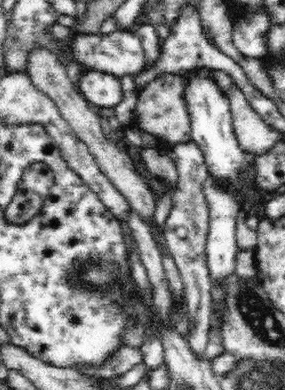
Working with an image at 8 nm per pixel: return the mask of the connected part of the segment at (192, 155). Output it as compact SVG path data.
M194 141L177 144L172 147L164 147L166 153L176 165L178 179L174 183L174 189L170 189L172 208L169 216L162 226L163 237L167 243L178 272L184 280L184 292L190 317L190 335L188 343L192 352L204 358L203 351L208 345L209 331L213 322L213 305L211 296L211 277L208 270L206 255L206 236L209 230L209 211L206 195L204 194L204 181L208 177L206 160L198 145Z

